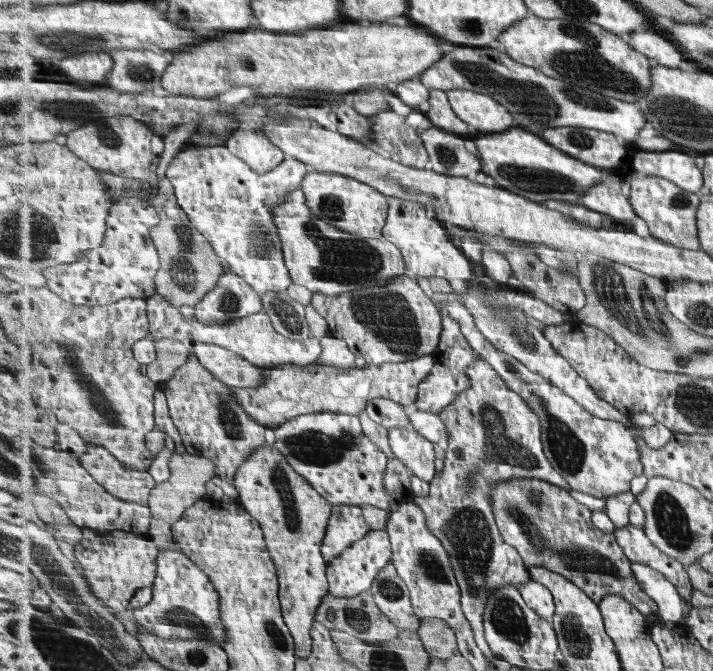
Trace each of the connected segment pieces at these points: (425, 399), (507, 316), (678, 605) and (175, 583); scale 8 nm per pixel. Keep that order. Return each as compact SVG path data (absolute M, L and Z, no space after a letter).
M448 315L444 316L444 331L440 339L440 346L433 355L436 358L436 366L433 373L420 385L419 400L414 405L419 410L441 414L463 391L470 388L470 379L466 374L466 368L471 367L477 361L479 354L469 345L469 342L459 327Z
M471 261L473 272L477 279L472 284L475 276L465 280L460 289L457 289L457 285L454 285L454 280L447 280L452 289L452 292L460 293L461 303L467 308L467 312L475 318L475 326L477 330L487 338L497 349L502 352L508 353L515 359L520 360L527 368L530 368L533 373L543 376L548 382L556 385L562 392L567 393L570 397L573 397L583 408L589 410L597 417L601 417L605 420L614 420L627 425L632 424L631 416L625 416L621 410L617 410L613 404L605 402L601 396L593 391L593 388L589 385L589 382L581 377L576 372L573 365L567 361L557 350L552 346L552 343L544 336L544 332L539 330L537 326L533 326L527 318L525 311L522 311L520 307L517 307L517 303L514 302L512 292L507 293L505 287L500 291L500 294L495 295L495 291L490 288L484 291L482 296L475 291L478 285L489 284L489 276L486 276L484 266L479 263Z
M633 561L633 572L640 586L649 597L659 604L660 620L679 623L683 618L685 605L673 582L651 566Z
M175 540L165 551L159 550L157 566L153 600L143 608L132 608L135 622L147 627L149 633L166 639L209 640L225 649L229 635L221 621L221 597L209 575L183 553Z

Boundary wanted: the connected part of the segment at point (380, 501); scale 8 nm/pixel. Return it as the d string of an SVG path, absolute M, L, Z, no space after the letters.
M305 414L274 429L274 448L313 488L334 505L371 504L390 511L391 495L385 489L388 457L365 434L360 416L351 414Z

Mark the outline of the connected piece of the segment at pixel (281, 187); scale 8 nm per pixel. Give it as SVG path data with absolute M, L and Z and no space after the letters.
M194 146L178 152L165 175L175 188L175 196L195 228L200 230L224 260L229 270L242 276L260 294L287 292L293 283L283 254L279 228L271 209L285 203L291 191L302 188L309 166L286 155L273 172L253 172L242 158L223 146Z

